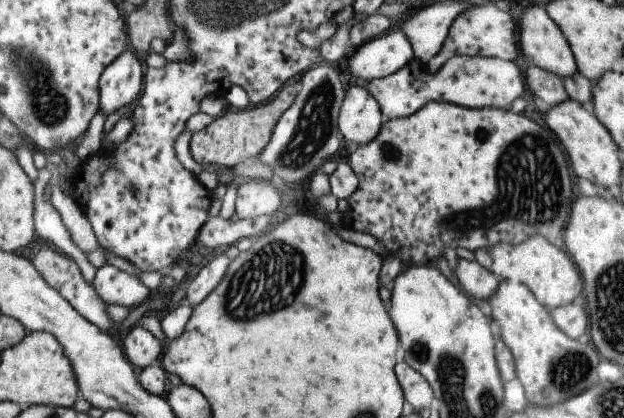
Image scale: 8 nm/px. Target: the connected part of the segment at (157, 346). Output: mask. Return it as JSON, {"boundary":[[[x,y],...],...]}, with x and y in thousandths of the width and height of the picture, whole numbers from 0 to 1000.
{"boundary":[[[221,775],[205,794],[197,823],[199,844],[221,888],[256,861],[264,840],[258,813]]]}

